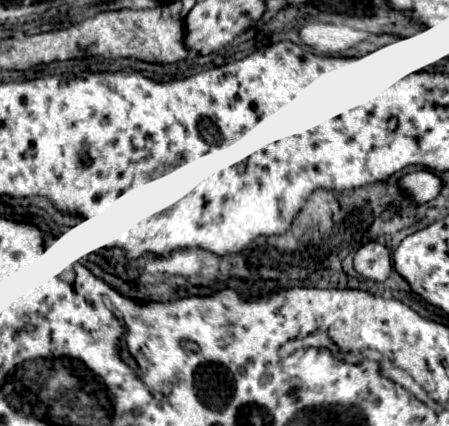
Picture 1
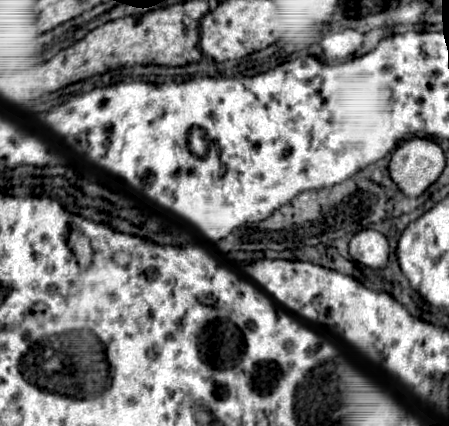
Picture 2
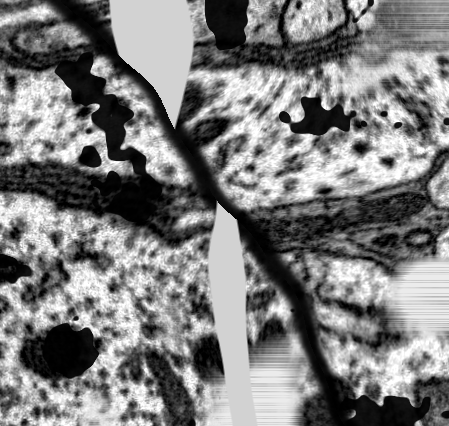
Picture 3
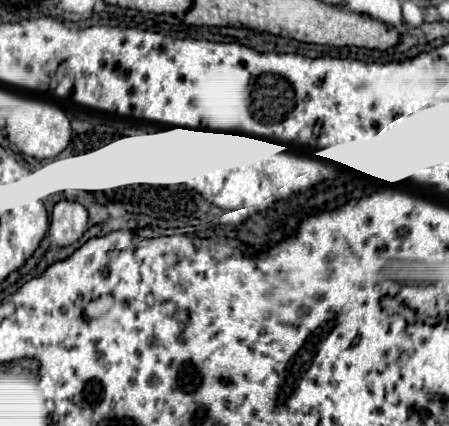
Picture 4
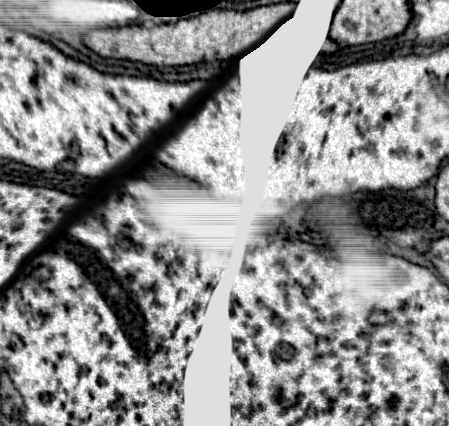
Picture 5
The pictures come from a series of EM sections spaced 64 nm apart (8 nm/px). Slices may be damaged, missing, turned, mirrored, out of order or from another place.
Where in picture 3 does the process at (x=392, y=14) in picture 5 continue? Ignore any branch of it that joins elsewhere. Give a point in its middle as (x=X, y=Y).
(x=313, y=12)

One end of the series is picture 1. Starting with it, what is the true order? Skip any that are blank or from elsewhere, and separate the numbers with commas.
1, 2, 3, 4, 5

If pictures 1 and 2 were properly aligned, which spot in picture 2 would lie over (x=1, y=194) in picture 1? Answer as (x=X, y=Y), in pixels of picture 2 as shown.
(x=23, y=172)

